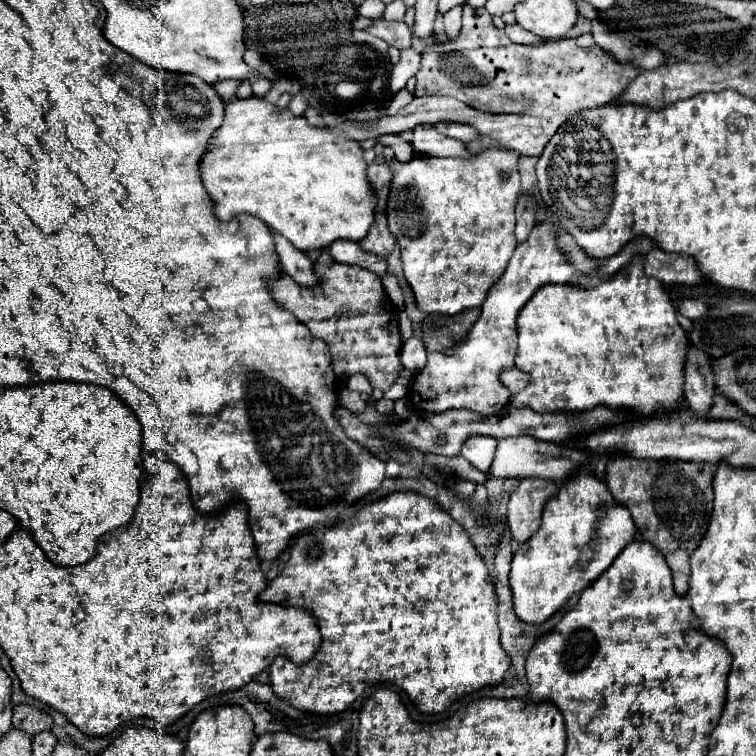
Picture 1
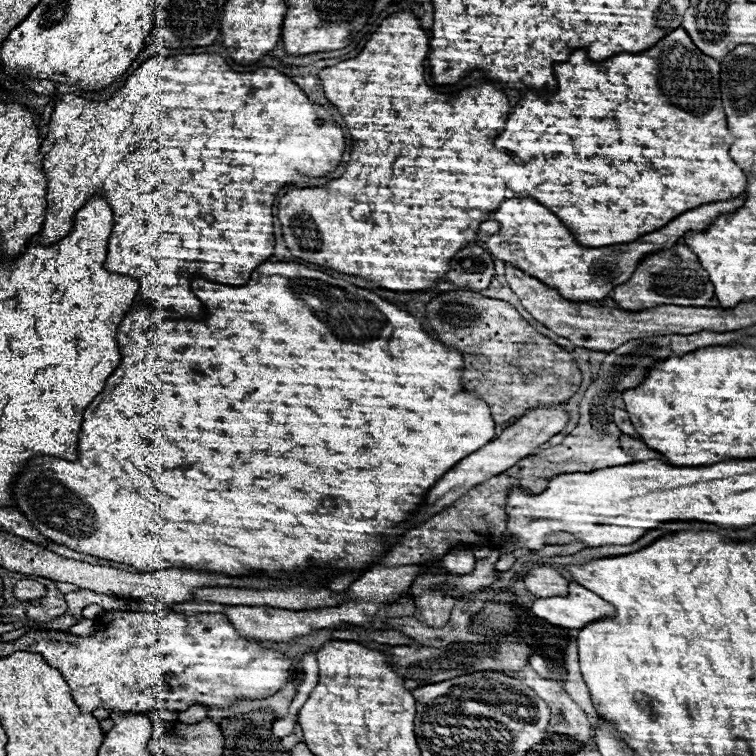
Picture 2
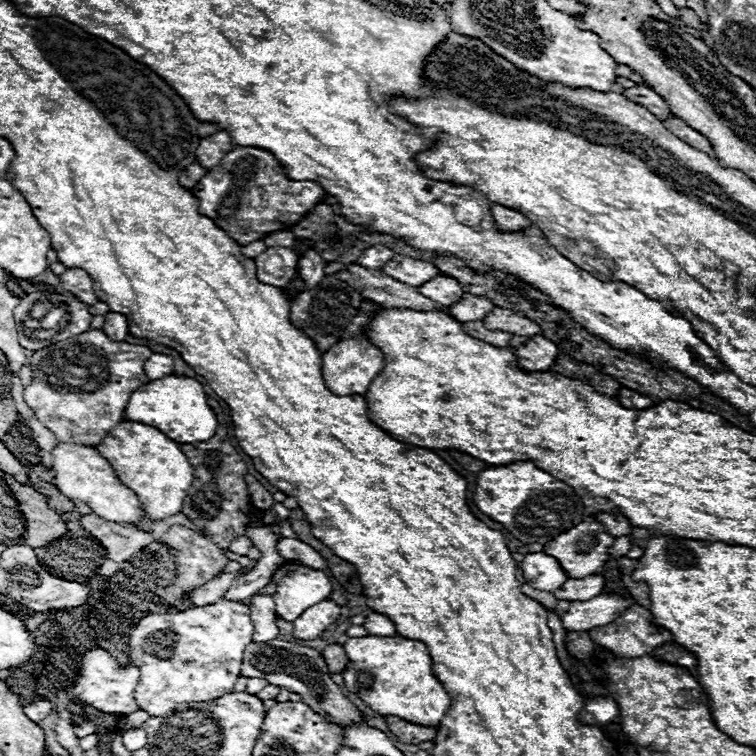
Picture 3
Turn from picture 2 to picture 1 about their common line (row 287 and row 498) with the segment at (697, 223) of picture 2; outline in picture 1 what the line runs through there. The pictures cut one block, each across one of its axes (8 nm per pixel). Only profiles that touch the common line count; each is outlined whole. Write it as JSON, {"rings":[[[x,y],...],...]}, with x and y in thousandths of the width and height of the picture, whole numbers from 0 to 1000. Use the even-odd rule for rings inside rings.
{"rings":[[[770,619],[762,627],[757,627],[757,632],[749,632],[749,638],[738,643],[735,656],[730,656],[722,664],[712,704],[680,730],[675,751],[675,778],[685,817],[706,825],[720,823],[725,815],[741,807],[759,783],[765,786],[775,775],[780,775],[812,743],[820,728],[839,714],[839,706],[841,693],[836,690],[831,672],[804,651],[804,643],[796,635],[791,635],[786,627],[778,627]]]}

